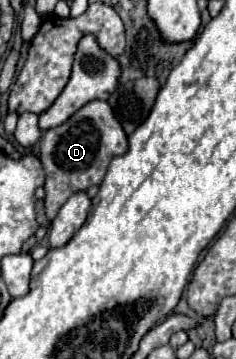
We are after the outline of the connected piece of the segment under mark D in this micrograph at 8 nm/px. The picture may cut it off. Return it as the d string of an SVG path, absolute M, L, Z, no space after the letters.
M93 100L77 110L65 124L51 128L41 138L41 164L45 168L45 210L53 220L61 204L75 192L99 184L113 156L127 152L127 134L105 100Z

